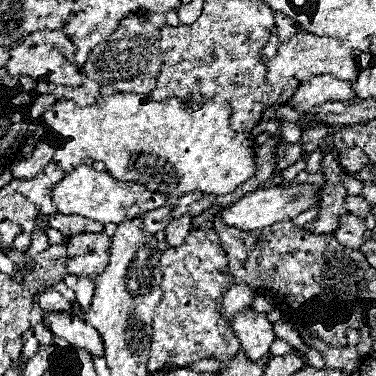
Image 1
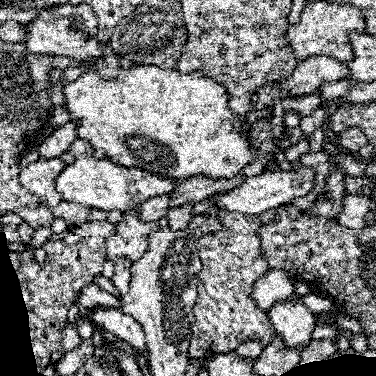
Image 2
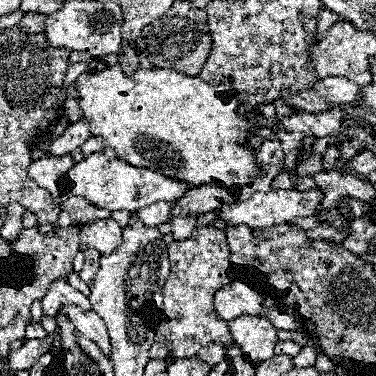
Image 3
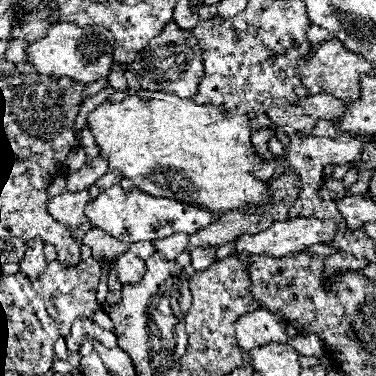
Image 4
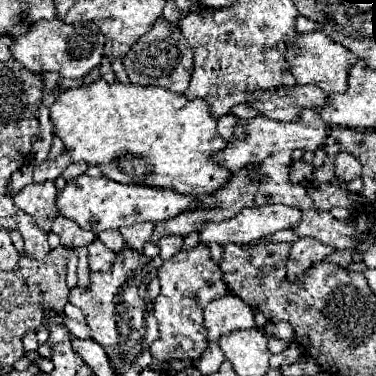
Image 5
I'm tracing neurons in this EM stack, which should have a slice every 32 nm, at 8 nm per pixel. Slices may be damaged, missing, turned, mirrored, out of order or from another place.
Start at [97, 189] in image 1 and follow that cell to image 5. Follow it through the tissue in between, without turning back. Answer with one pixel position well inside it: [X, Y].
[96, 204]

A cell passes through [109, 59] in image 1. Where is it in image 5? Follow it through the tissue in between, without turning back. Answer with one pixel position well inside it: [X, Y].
[163, 57]

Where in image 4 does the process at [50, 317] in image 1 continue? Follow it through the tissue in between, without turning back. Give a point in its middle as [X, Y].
[119, 363]

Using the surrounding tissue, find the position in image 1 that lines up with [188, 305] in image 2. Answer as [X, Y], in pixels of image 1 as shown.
[150, 316]

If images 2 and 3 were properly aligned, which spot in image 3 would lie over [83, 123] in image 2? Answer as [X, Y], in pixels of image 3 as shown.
[99, 120]

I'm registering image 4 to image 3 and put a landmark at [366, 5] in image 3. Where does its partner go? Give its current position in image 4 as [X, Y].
[356, 23]

